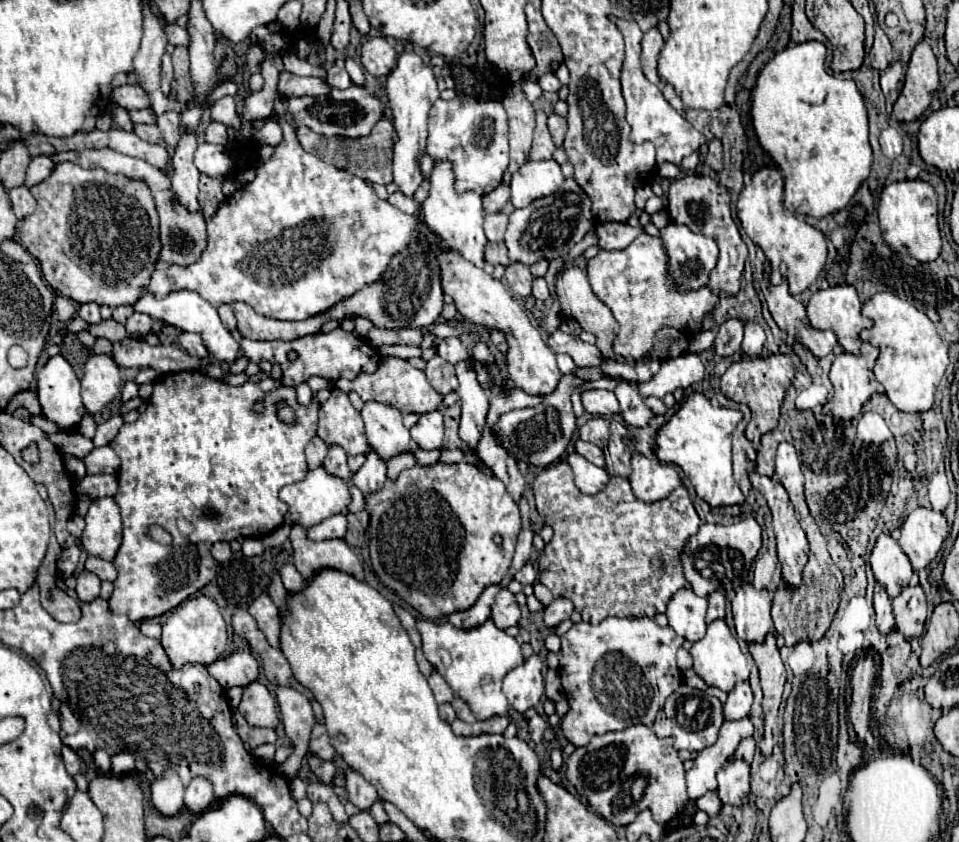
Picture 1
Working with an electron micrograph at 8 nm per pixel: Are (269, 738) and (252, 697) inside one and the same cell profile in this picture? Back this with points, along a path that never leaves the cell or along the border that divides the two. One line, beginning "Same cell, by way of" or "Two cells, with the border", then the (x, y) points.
Two cells, with the border (237, 709), (238, 713), (241, 713), (242, 717), (245, 717), (245, 720), (251, 726), (260, 726), (263, 728), (275, 729)

